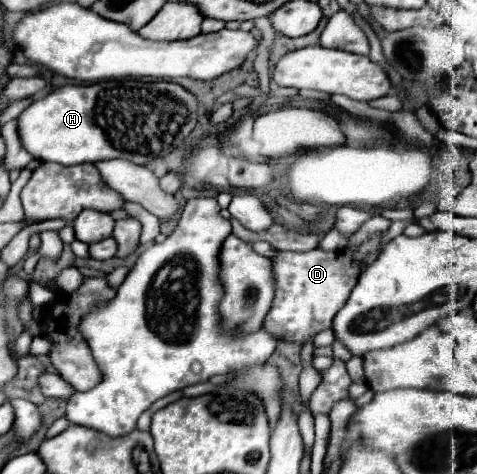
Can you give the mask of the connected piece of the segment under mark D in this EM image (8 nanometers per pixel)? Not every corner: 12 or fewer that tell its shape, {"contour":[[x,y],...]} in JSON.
{"contour":[[382,236],[354,252],[278,252],[264,320],[304,344],[330,328]]}

